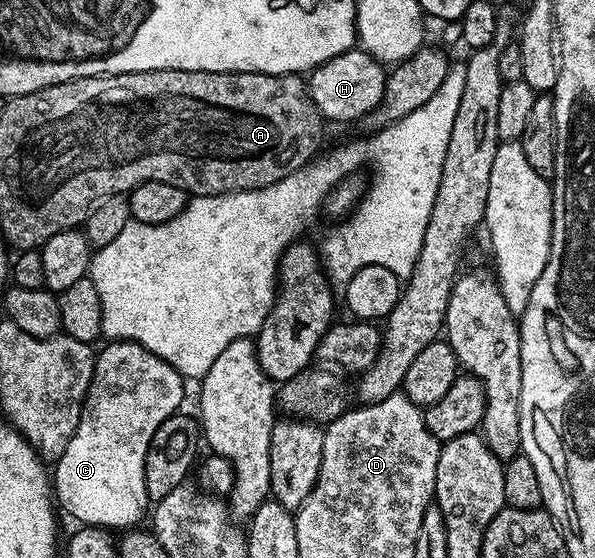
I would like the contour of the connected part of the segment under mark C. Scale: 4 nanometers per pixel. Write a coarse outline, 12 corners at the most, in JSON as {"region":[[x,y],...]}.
{"region":[[131,340],[97,353],[57,507],[130,530],[184,378]]}

